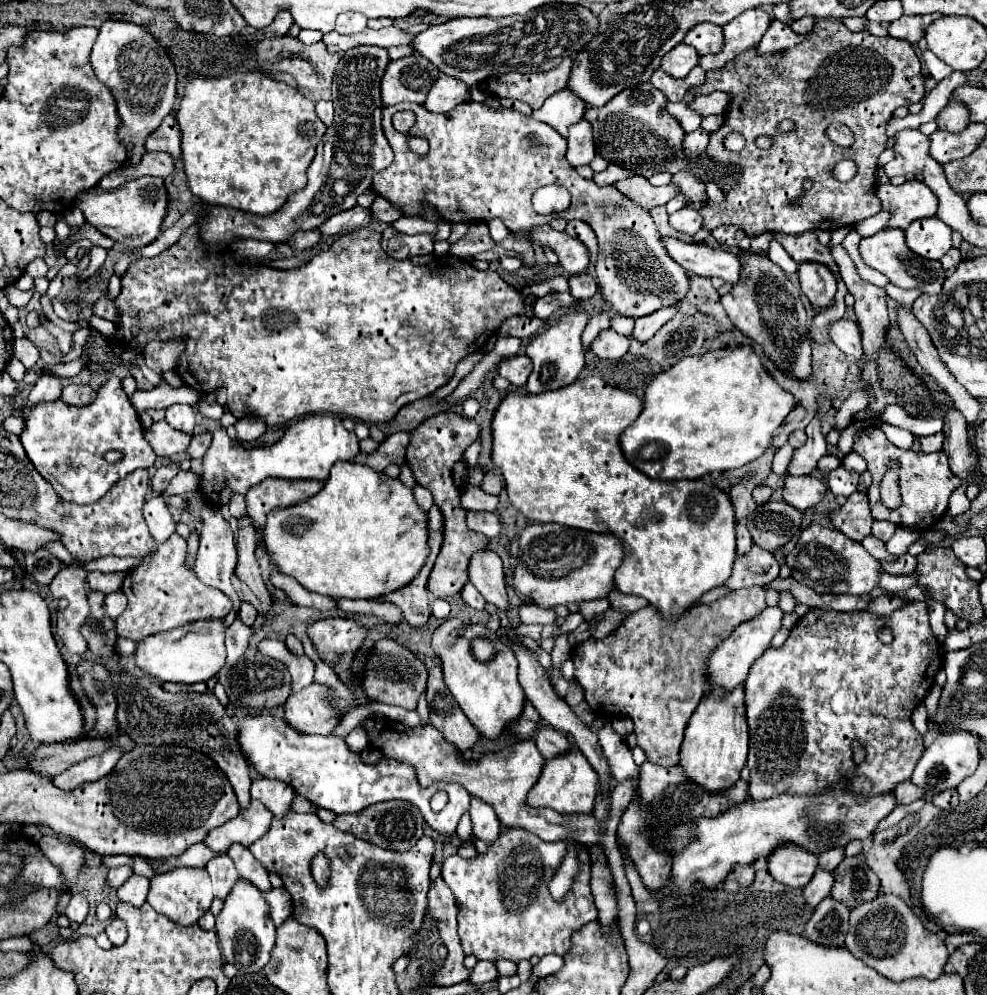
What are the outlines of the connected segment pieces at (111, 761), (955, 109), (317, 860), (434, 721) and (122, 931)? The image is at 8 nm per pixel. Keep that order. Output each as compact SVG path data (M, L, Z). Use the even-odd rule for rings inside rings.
M113 747L113 749L105 751L105 755L91 757L91 759L85 759L81 763L71 765L67 771L55 775L53 783L55 783L55 787L59 787L63 791L71 791L73 787L77 787L81 783L97 781L97 779L105 777L117 765L117 759L121 755L123 755L123 751L117 749L117 747Z
M947 101L947 105L935 117L935 123L939 125L939 129L945 129L949 133L961 133L971 123L971 119L961 101Z
M317 855L313 857L311 863L311 871L313 871L313 879L319 887L325 887L327 879L329 879L329 859L325 859L325 855Z
M433 667L429 671L427 705L431 725L437 727L449 743L453 743L459 751L473 747L473 743L479 739L479 733L469 723L461 707L457 707L457 701L453 699L451 691L445 687L441 667Z
M117 917L107 923L105 933L107 933L107 937L111 939L113 945L123 945L125 939L127 939L127 927L125 927L125 923L123 923L121 919L117 919Z

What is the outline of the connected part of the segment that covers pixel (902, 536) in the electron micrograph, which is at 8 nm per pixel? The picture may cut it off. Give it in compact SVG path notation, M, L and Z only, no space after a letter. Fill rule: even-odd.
M897 527L895 535L887 541L887 551L895 557L905 555L907 549L921 537L919 531L909 531L909 527Z

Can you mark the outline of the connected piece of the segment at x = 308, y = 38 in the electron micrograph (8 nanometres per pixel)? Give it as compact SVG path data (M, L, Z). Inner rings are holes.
M302 29L298 39L305 45L311 45L322 39L323 33L318 30Z

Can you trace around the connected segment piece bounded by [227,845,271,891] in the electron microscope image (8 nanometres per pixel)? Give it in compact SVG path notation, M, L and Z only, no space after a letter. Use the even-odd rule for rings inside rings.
M233 845L229 847L227 855L233 859L239 875L247 881L251 881L259 891L269 891L271 883L269 883L269 875L265 871L265 867L261 867L261 863L251 855L251 851L247 847L241 845Z

